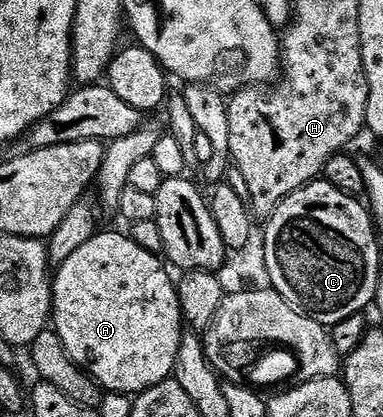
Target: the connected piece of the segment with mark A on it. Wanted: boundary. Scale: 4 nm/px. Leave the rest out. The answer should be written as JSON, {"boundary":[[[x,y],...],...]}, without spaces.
{"boundary":[[[104,230],[97,231],[96,235],[90,238],[90,242],[78,246],[78,250],[74,250],[74,254],[70,254],[70,258],[55,269],[52,281],[52,315],[50,317],[54,331],[62,338],[62,346],[66,346],[74,363],[80,365],[89,376],[93,376],[105,393],[122,392],[126,396],[135,397],[147,388],[163,384],[175,373],[180,343],[183,342],[186,335],[186,325],[184,315],[180,312],[180,294],[177,285],[174,280],[172,284],[167,270],[169,271],[160,256],[142,250],[142,246],[138,246],[138,242],[134,242],[131,235],[124,233],[123,236],[120,232],[104,232]]]}

